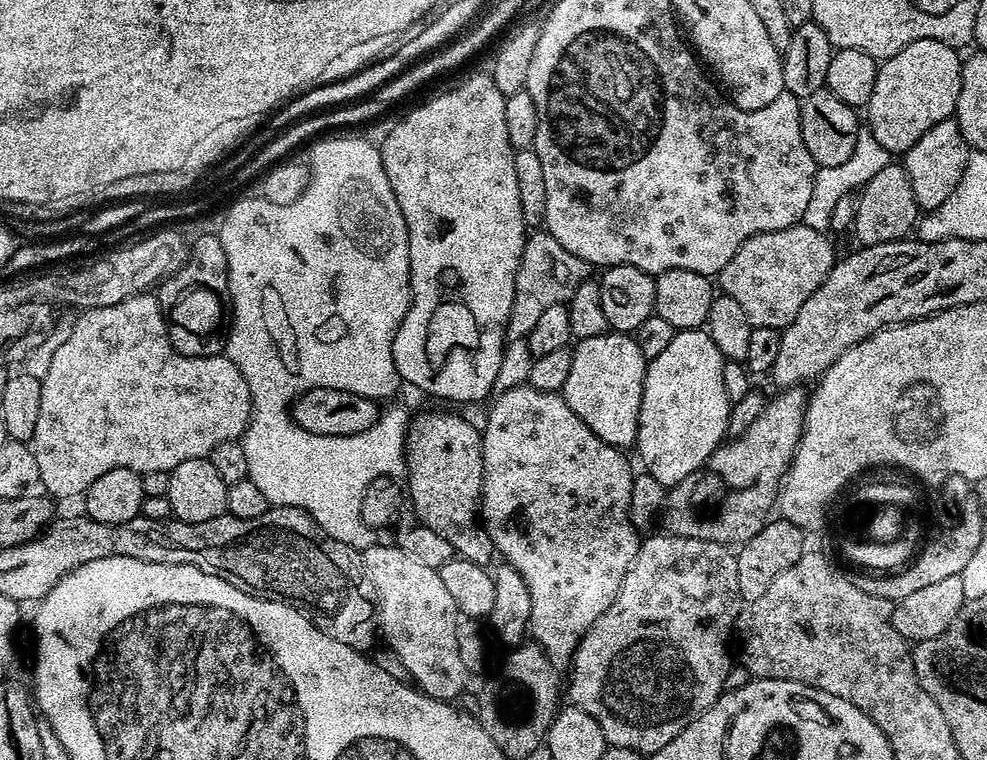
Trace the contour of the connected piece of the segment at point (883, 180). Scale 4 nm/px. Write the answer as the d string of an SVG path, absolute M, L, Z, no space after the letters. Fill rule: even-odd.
M891 162L859 189L854 233L864 246L902 240L915 229L921 212L903 163Z

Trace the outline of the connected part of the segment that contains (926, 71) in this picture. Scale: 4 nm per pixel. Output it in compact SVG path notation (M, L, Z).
M919 40L910 42L910 46L902 46L898 54L894 54L877 67L874 78L874 94L870 94L870 102L866 105L868 120L866 128L872 132L878 143L891 154L903 154L930 130L930 126L938 126L938 122L953 119L958 106L958 90L962 90L961 53L957 49L946 46L946 42L937 40Z

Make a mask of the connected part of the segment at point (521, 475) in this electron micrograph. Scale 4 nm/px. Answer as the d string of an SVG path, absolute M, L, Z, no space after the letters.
M525 383L501 391L492 402L492 409L488 412L488 425L483 425L480 438L480 453L484 459L484 477L480 491L482 528L492 540L493 549L499 555L501 552L507 564L514 566L514 570L518 570L522 582L526 582L526 586L530 590L531 639L539 644L553 668L564 670L571 665L572 655L576 652L580 640L590 630L590 626L594 626L594 622L598 622L598 618L602 618L602 614L606 614L606 610L610 610L630 566L636 561L642 540L641 537L636 537L638 529L632 524L630 512L634 469L632 470L628 465L628 460L624 457L627 455L621 449L602 442L602 438L598 438L598 434L594 434L594 430L590 430L590 426L586 426L586 422L582 422L582 418L578 418L578 414L574 414L574 410L570 410L570 406L565 402L560 392L547 392Z

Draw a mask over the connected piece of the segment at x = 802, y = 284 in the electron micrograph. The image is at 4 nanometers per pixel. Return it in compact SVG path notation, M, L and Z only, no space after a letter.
M803 222L786 230L751 236L718 273L719 291L734 298L746 310L753 328L783 330L794 322L806 298L810 298L810 294L822 286L826 274L830 274L832 265L838 259L838 252L832 249L827 238L825 233L811 229Z

